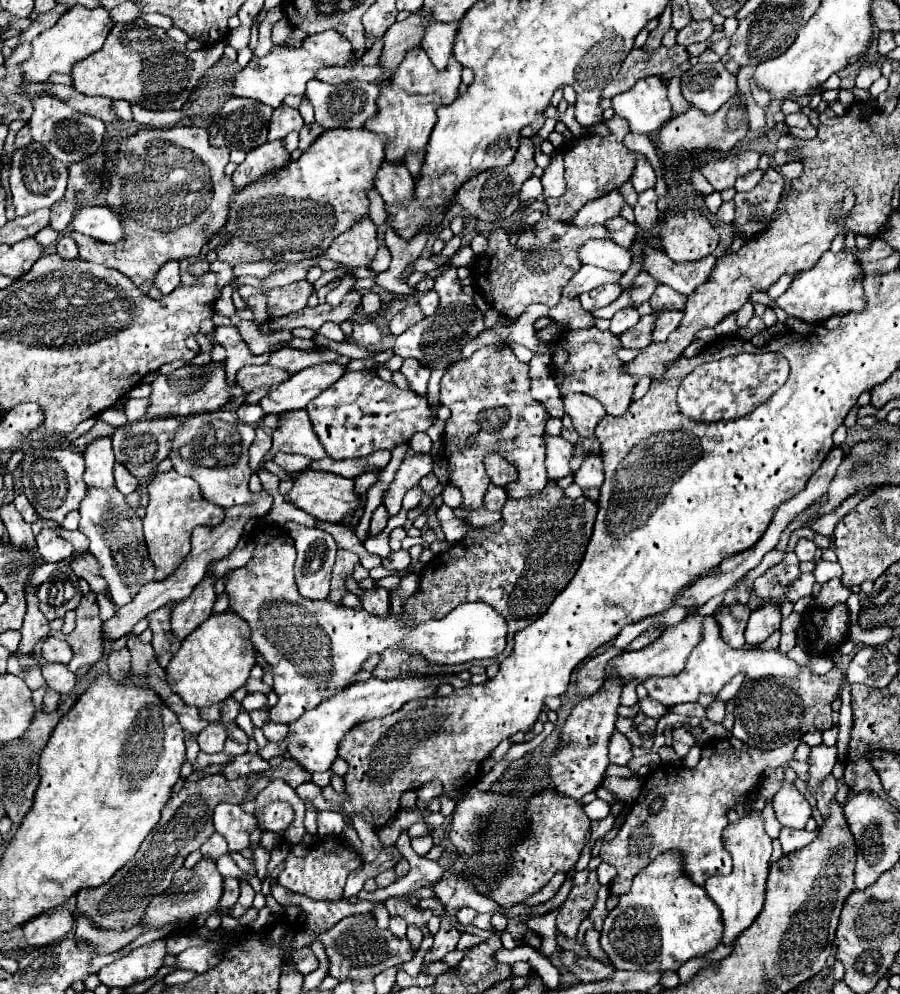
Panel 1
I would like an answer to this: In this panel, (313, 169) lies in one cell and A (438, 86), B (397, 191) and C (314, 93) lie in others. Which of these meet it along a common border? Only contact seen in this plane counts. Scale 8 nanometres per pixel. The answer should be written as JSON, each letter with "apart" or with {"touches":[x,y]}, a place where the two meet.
{"A":{"touches":[380,133]},"B":{"touches":[376,172]},"C":{"touches":[343,128]}}

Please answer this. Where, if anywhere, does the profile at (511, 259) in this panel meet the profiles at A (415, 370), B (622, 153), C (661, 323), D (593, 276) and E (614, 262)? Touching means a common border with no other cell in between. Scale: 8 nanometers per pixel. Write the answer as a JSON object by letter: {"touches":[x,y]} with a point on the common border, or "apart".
{"A":"apart","B":{"touches":[556,219]},"C":"apart","D":{"touches":[570,279]},"E":{"touches":[586,241]}}

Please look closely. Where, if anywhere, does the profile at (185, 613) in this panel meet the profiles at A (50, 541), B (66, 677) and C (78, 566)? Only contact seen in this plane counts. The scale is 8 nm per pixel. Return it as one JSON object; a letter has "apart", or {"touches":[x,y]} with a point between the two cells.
{"A":"apart","B":"apart","C":"apart"}

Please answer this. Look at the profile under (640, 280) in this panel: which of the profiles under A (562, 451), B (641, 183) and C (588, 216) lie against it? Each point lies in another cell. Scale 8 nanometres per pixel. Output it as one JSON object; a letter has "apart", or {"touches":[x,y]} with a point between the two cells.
{"A":"apart","B":"apart","C":"apart"}

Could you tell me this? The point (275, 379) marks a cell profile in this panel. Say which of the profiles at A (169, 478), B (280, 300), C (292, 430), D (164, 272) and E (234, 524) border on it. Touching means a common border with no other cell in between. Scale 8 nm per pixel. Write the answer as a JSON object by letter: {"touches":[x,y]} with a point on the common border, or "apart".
{"A":"apart","B":"apart","C":"apart","D":"apart","E":"apart"}

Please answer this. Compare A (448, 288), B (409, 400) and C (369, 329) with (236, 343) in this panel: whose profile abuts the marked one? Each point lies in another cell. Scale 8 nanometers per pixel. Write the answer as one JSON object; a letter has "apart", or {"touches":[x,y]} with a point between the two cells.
{"A":"apart","B":"apart","C":"apart"}

